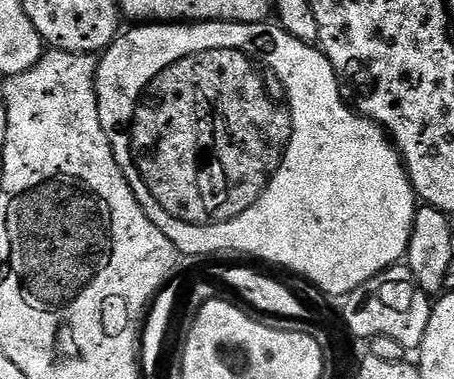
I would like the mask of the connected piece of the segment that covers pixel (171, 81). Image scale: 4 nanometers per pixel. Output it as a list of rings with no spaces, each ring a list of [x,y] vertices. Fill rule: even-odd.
[[[265,21],[145,23],[137,27],[141,29],[133,29],[130,33],[122,32],[104,50],[97,66],[99,111],[102,118],[110,119],[109,117],[120,115],[121,105],[129,109],[132,105],[141,104],[133,109],[133,153],[137,156],[137,169],[141,172],[150,195],[157,200],[157,205],[163,212],[170,213],[177,220],[167,225],[167,232],[176,245],[178,254],[207,255],[210,249],[223,249],[226,253],[234,253],[236,249],[249,249],[265,253],[274,259],[283,259],[294,267],[303,267],[303,272],[310,273],[313,281],[327,283],[328,289],[355,289],[384,269],[398,264],[408,254],[419,198],[413,190],[413,184],[409,182],[409,172],[405,170],[405,163],[397,146],[389,140],[381,126],[350,108],[343,96],[343,86],[337,79],[337,73],[331,62],[325,58],[324,52],[316,44],[301,41],[291,35],[280,24],[269,24]],[[116,93],[125,96],[121,105],[113,101]]]

